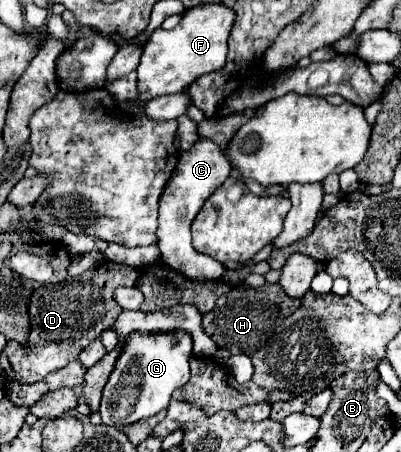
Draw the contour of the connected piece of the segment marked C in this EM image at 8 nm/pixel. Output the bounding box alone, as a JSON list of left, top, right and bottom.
[156,138,232,282]

